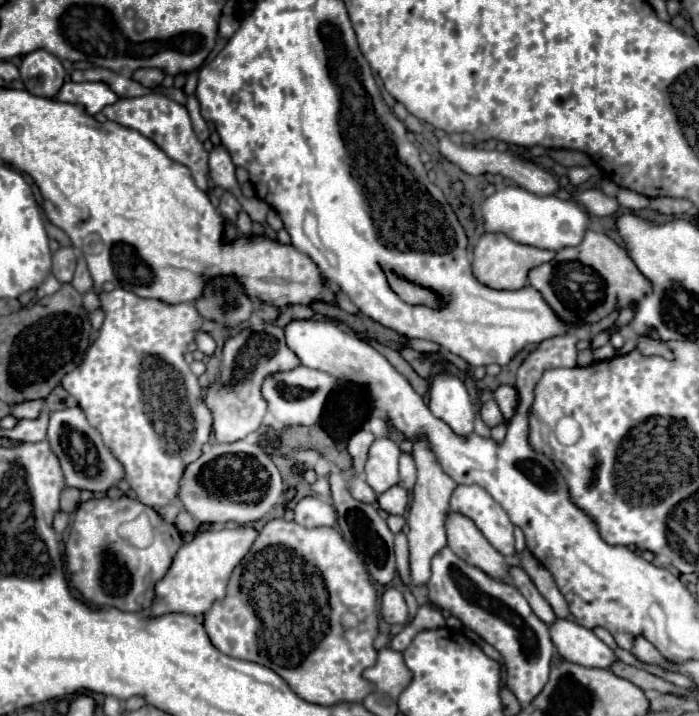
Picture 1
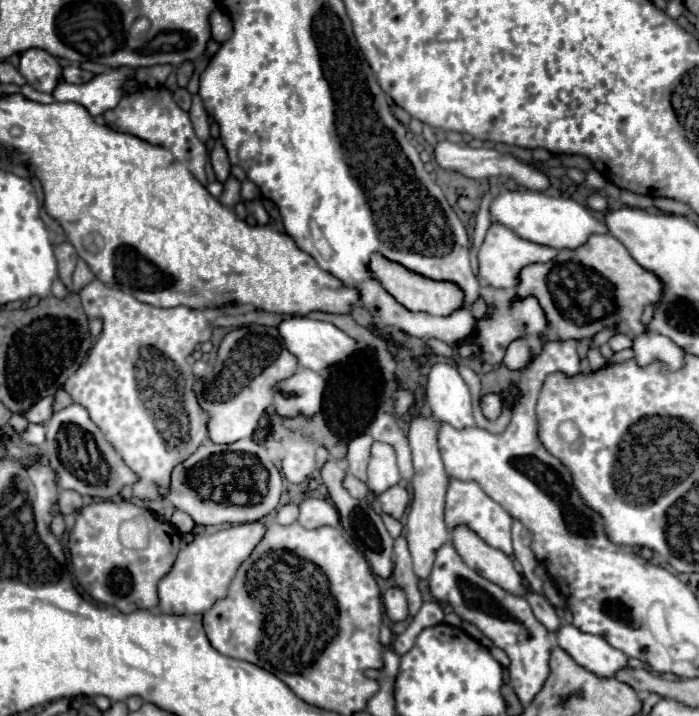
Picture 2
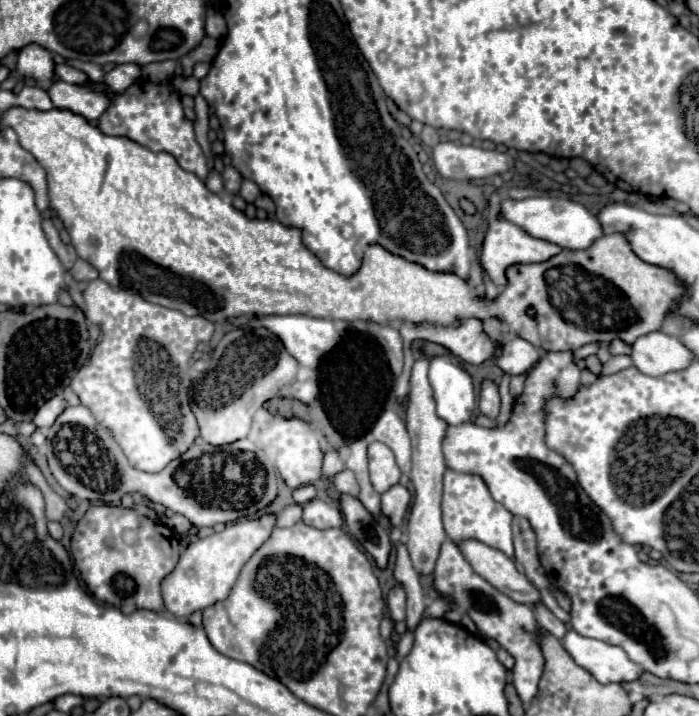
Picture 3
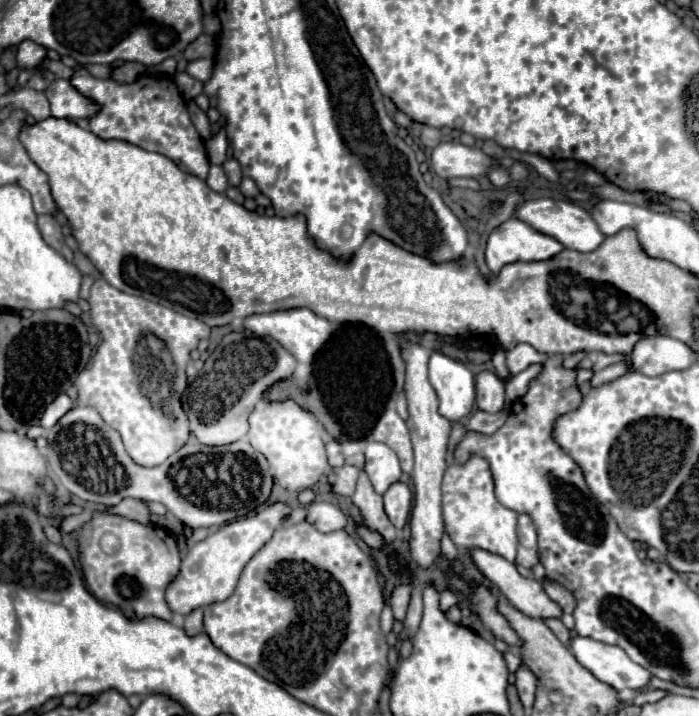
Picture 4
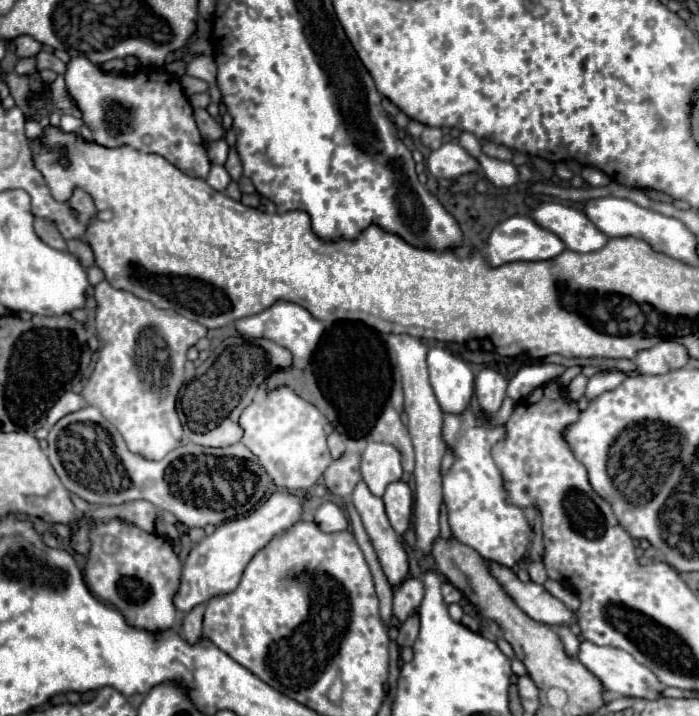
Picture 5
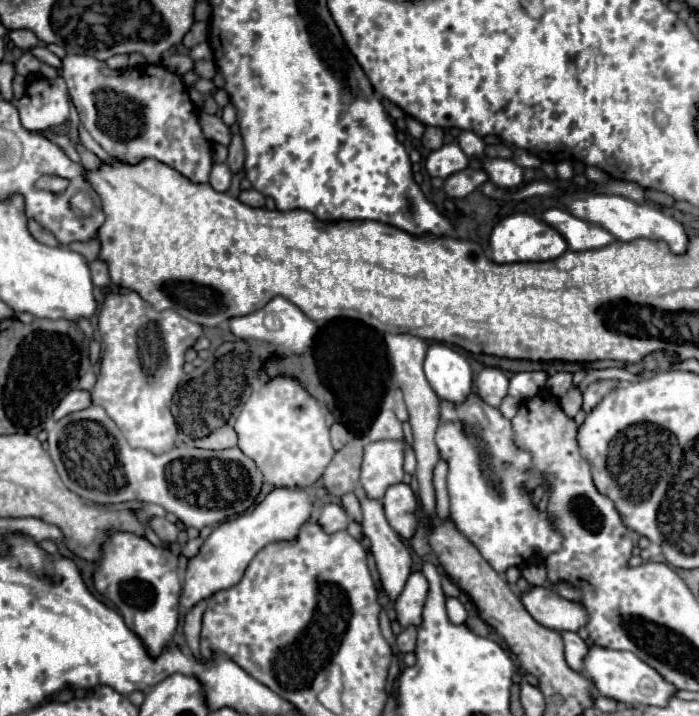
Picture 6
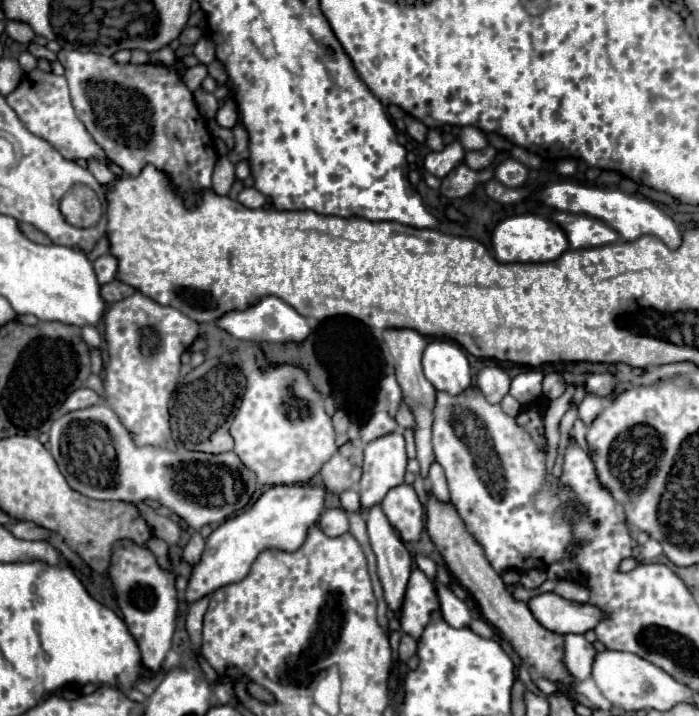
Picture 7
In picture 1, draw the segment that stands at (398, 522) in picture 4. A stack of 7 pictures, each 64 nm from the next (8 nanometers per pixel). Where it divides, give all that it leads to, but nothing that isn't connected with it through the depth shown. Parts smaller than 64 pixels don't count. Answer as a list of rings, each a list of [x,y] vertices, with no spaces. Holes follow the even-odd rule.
[[[396,484],[392,488],[388,488],[384,494],[378,496],[378,504],[384,512],[388,514],[396,514],[396,516],[402,516],[406,506],[408,506],[408,492],[404,486]]]

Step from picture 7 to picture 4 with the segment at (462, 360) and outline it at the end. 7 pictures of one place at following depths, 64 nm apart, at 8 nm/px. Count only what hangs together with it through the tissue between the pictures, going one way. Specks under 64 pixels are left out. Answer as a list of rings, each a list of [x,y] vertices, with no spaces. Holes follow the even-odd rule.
[[[432,352],[430,362],[430,384],[434,386],[440,400],[440,414],[448,420],[462,420],[472,412],[474,406],[474,376],[458,360]]]

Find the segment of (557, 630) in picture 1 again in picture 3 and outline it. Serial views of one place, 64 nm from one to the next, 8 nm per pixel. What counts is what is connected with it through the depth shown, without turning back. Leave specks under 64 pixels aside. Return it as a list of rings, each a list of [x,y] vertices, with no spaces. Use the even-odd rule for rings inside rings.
[[[570,630],[562,644],[574,662],[586,668],[602,684],[636,682],[644,674],[644,670],[634,664],[622,648],[606,644],[602,640],[586,638]]]

